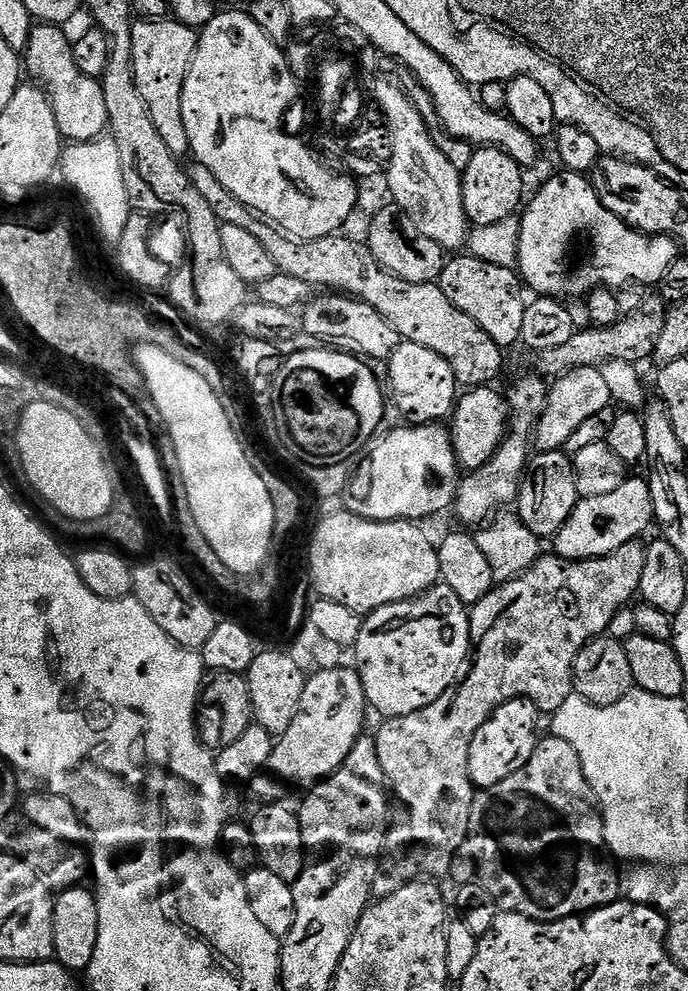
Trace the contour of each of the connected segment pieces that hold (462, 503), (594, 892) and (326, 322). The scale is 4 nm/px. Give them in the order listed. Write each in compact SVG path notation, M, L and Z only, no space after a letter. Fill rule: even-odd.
M539 374L520 376L506 392L506 403L510 413L510 427L500 449L478 470L468 472L459 481L454 501L454 513L464 524L485 523L497 510L511 505L520 495L520 483L524 481L524 471L528 468L530 453L534 448L533 436L546 410L550 384ZM529 451L529 452L528 452Z
M551 734L545 736L545 740L543 737L537 743L534 754L530 754L530 762L526 762L526 766L522 766L522 770L518 770L518 774L510 774L510 778L506 778L506 782L498 782L498 786L490 786L473 795L467 847L470 849L472 859L476 862L478 883L486 890L490 890L490 898L494 898L500 912L517 912L531 920L547 922L565 920L571 916L592 912L595 908L605 908L608 904L615 904L622 896L622 876L621 873L616 873L615 866L617 867L617 865L608 851L608 843L604 837L604 815L600 813L600 804L596 800L590 782L586 782L586 774L582 770L578 750L574 750L574 746L570 746L570 742L562 742L562 738Z
M347 294L317 295L303 305L303 312L303 335L313 336L316 339L313 341L316 342L337 340L340 343L337 345L341 349L355 350L361 357L367 358L369 361L387 362L402 342L398 330L394 330L394 326L390 326L390 322L386 322L386 318L382 318L382 314L378 314L378 310L374 310L374 306Z

